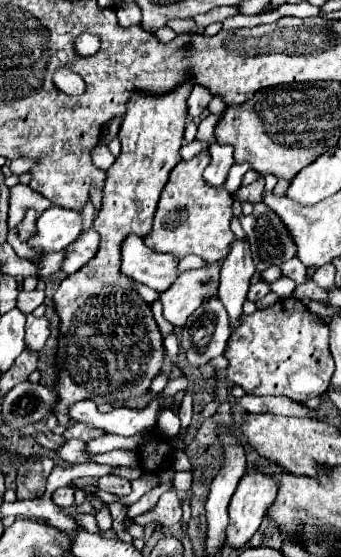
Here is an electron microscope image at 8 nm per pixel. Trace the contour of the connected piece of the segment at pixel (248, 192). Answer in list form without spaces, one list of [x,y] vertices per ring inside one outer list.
[[[259,177],[257,181],[253,181],[251,185],[243,185],[239,187],[239,191],[235,193],[235,199],[239,203],[263,203],[263,195],[265,195],[265,187],[263,187],[263,177]]]

